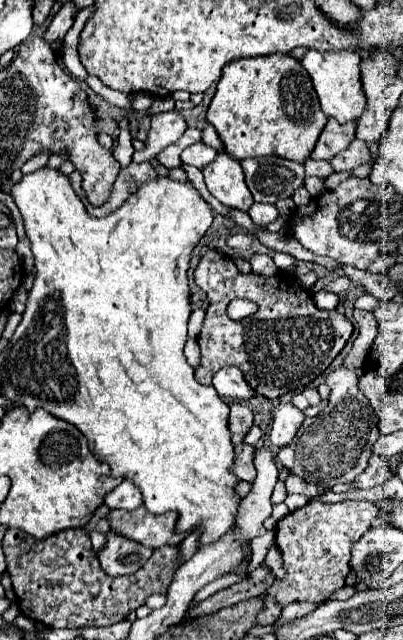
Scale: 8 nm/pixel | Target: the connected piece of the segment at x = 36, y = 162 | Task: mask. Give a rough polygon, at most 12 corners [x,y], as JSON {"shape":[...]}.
{"shape":[[48,150],[38,152],[22,166],[22,172],[42,168],[52,156]]}

